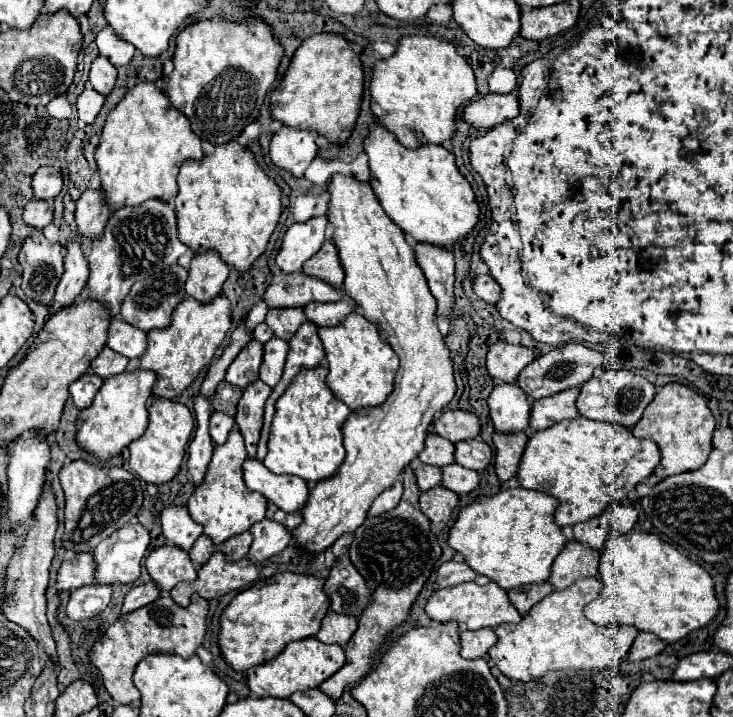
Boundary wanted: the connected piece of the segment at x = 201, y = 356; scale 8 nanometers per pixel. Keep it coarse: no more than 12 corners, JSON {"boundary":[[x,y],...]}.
{"boundary":[[186,296],[148,332],[140,370],[176,398],[232,326],[232,304]]}

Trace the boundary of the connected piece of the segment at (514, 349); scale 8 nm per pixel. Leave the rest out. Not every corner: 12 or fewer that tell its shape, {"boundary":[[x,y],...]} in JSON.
{"boundary":[[496,342],[486,356],[494,382],[516,384],[536,358],[530,348]]}

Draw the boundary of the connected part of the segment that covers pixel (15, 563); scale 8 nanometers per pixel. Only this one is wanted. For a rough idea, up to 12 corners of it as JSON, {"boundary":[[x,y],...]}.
{"boundary":[[50,482],[36,524],[8,566],[2,610],[58,662],[46,620],[56,500]]}

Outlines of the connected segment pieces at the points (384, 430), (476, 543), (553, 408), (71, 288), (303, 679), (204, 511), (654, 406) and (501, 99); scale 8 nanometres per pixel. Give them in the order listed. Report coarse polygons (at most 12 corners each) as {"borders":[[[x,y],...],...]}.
{"borders":[[[332,174],[346,294],[400,356],[352,412],[346,458],[292,532],[310,552],[366,520],[456,394],[436,300],[370,182]],[[506,488],[448,544],[504,590],[540,584],[568,538],[558,500]],[[570,388],[532,402],[532,430],[578,418]],[[84,238],[64,246],[54,306],[70,306],[88,282]],[[290,642],[252,666],[258,698],[318,688],[346,662],[336,644]],[[244,440],[214,448],[190,516],[216,544],[264,520],[266,498],[246,488]],[[670,382],[634,426],[662,452],[656,476],[696,470],[712,450],[706,400]],[[488,94],[464,120],[490,130],[518,116],[518,94]]]}

